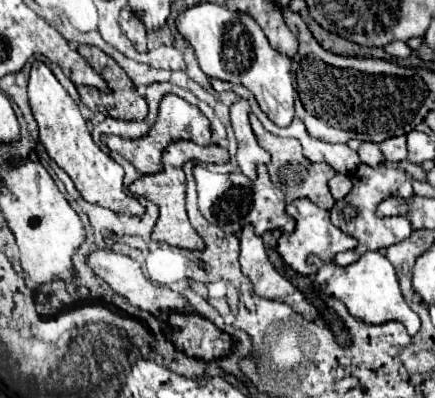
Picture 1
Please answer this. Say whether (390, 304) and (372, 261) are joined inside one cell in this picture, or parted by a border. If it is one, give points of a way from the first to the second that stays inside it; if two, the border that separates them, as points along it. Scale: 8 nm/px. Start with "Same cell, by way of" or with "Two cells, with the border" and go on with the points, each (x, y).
Same cell, by way of (386, 283)

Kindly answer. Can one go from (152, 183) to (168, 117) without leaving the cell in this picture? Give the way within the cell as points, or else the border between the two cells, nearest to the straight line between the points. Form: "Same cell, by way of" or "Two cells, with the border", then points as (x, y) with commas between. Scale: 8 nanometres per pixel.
Two cells, with the border (142, 175), (162, 172), (163, 152), (169, 144), (177, 140), (191, 140), (191, 142), (196, 142), (199, 146), (204, 147), (212, 144)

